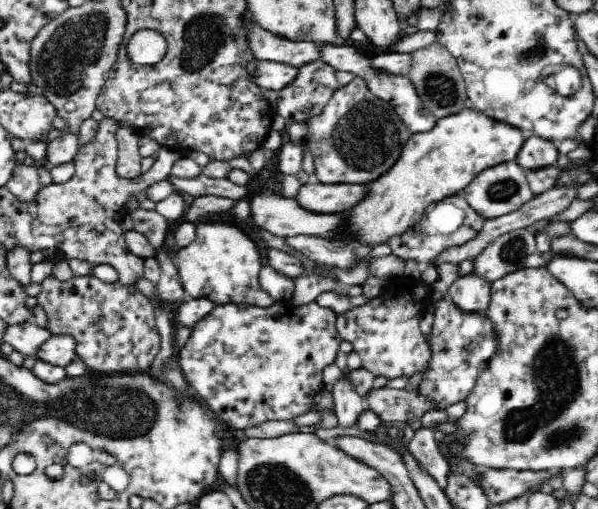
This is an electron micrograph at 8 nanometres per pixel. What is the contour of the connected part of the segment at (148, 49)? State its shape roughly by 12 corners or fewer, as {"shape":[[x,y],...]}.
{"shape":[[151,29],[128,41],[133,64],[154,66],[168,54],[167,40]]}

